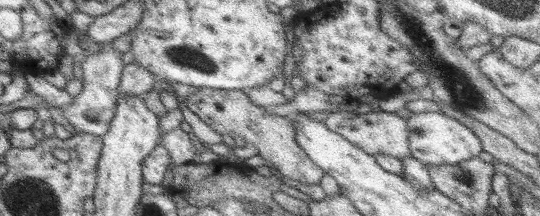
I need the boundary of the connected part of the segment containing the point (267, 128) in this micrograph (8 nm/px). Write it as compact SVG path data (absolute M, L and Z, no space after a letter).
M195 88L193 95L183 100L184 106L219 136L228 135L231 139L241 138L243 143L252 145L257 155L275 169L279 175L305 185L319 184L326 173L309 161L305 153L297 147L293 137L293 125L287 118L277 116L272 110L265 111L249 102L241 91L223 91Z

